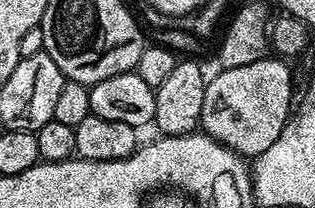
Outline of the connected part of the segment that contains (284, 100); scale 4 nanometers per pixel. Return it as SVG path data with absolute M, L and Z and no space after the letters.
M283 58L271 59L216 71L216 76L212 75L207 82L199 119L202 131L244 158L254 158L269 150L269 146L281 138L281 130L293 115L290 106L292 65Z

